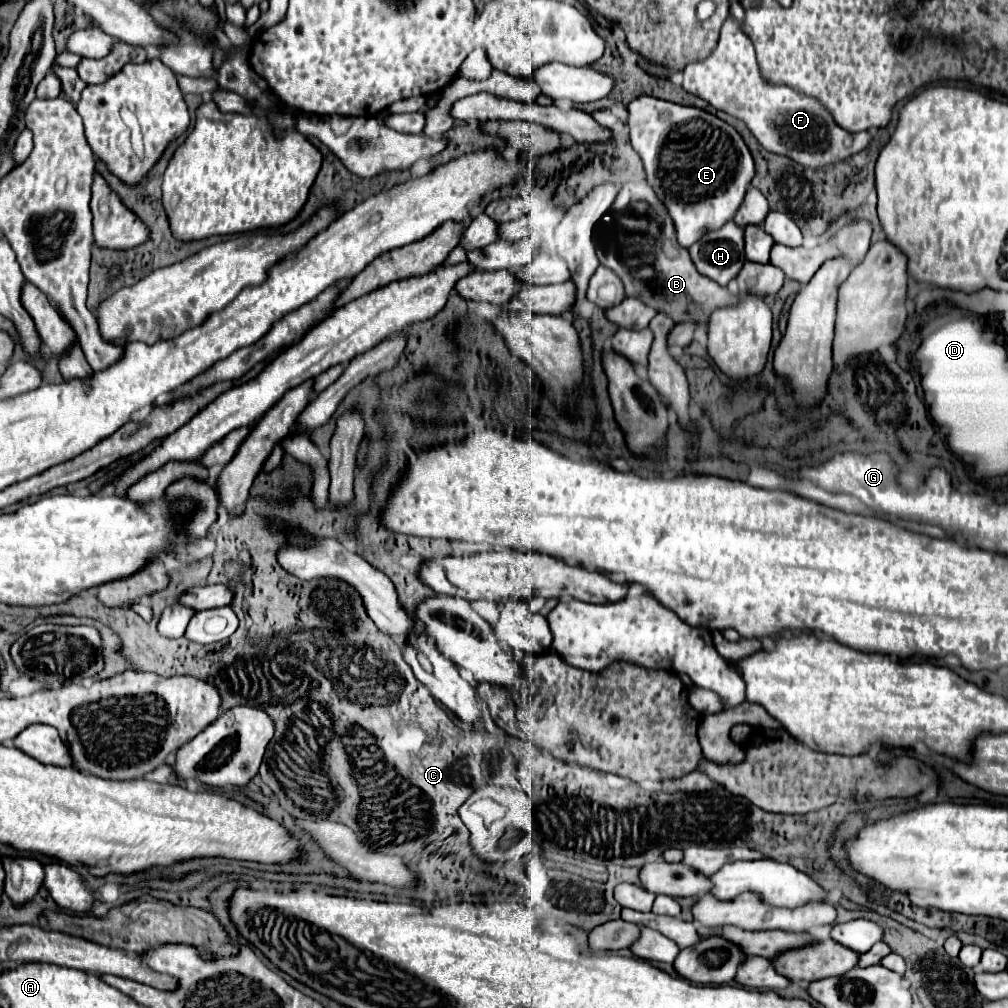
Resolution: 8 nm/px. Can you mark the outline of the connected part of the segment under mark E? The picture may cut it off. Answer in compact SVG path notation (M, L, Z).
M640 96L628 106L626 128L632 148L644 162L648 182L668 208L684 248L734 218L754 176L754 160L730 124L700 108Z

